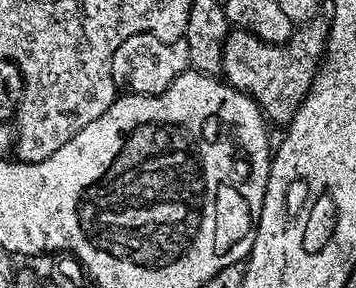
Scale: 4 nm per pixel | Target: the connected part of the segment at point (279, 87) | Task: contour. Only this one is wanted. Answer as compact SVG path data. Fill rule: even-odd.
M317 17L307 23L297 26L292 36L284 43L267 44L260 42L255 35L239 29L229 30L224 38L224 51L220 57L220 71L228 78L227 82L237 89L248 87L248 91L260 102L260 107L272 119L287 121L299 108L304 95L307 94L311 83L315 79L316 69L320 66L321 56L324 53L326 38L326 23L323 18Z

